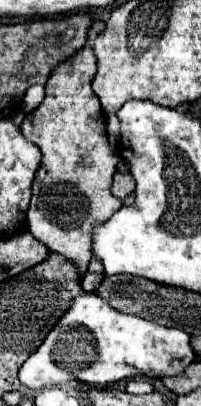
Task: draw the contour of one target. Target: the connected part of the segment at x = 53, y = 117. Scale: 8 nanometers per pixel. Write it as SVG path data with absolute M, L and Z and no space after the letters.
M84 47L74 57L60 63L52 71L52 75L46 83L44 101L32 113L28 113L24 117L22 127L20 127L22 135L42 151L42 163L36 171L36 179L32 185L32 201L26 211L26 225L28 225L30 233L38 241L42 241L50 251L56 251L56 253L64 255L66 259L74 261L80 275L84 275L88 271L88 263L92 259L90 245L92 245L94 225L108 221L122 207L122 201L110 193L112 175L116 173L116 165L118 165L120 157L108 145L106 115L100 107L98 97L94 95L94 91L90 87L90 83L96 75L96 69L98 69L98 65L96 65L92 47Z

